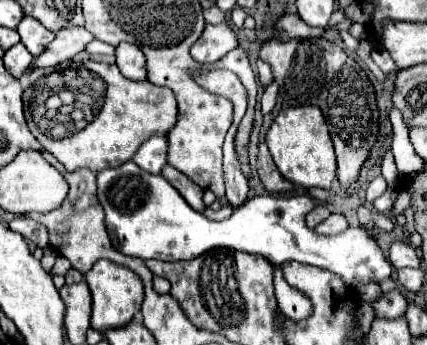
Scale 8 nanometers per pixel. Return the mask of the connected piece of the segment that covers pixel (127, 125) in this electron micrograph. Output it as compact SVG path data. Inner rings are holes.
M121 42L115 50L115 58L117 58L119 68L115 64L109 66L109 64L99 64L91 60L85 60L81 64L83 78L85 74L95 74L103 80L103 86L105 86L93 92L93 116L87 114L89 122L87 118L83 120L79 116L81 114L79 108L75 108L67 116L61 114L47 122L45 112L37 116L37 112L29 110L27 106L27 120L29 120L31 132L41 142L41 146L47 152L51 152L71 172L77 168L87 168L91 172L101 172L105 168L117 168L119 164L131 160L137 148L145 140L149 140L151 136L165 136L177 122L175 94L169 88L151 86L145 80L147 72L145 72L143 52L135 44ZM133 80L143 80L143 82L133 82ZM37 122L45 122L45 124L39 126Z

